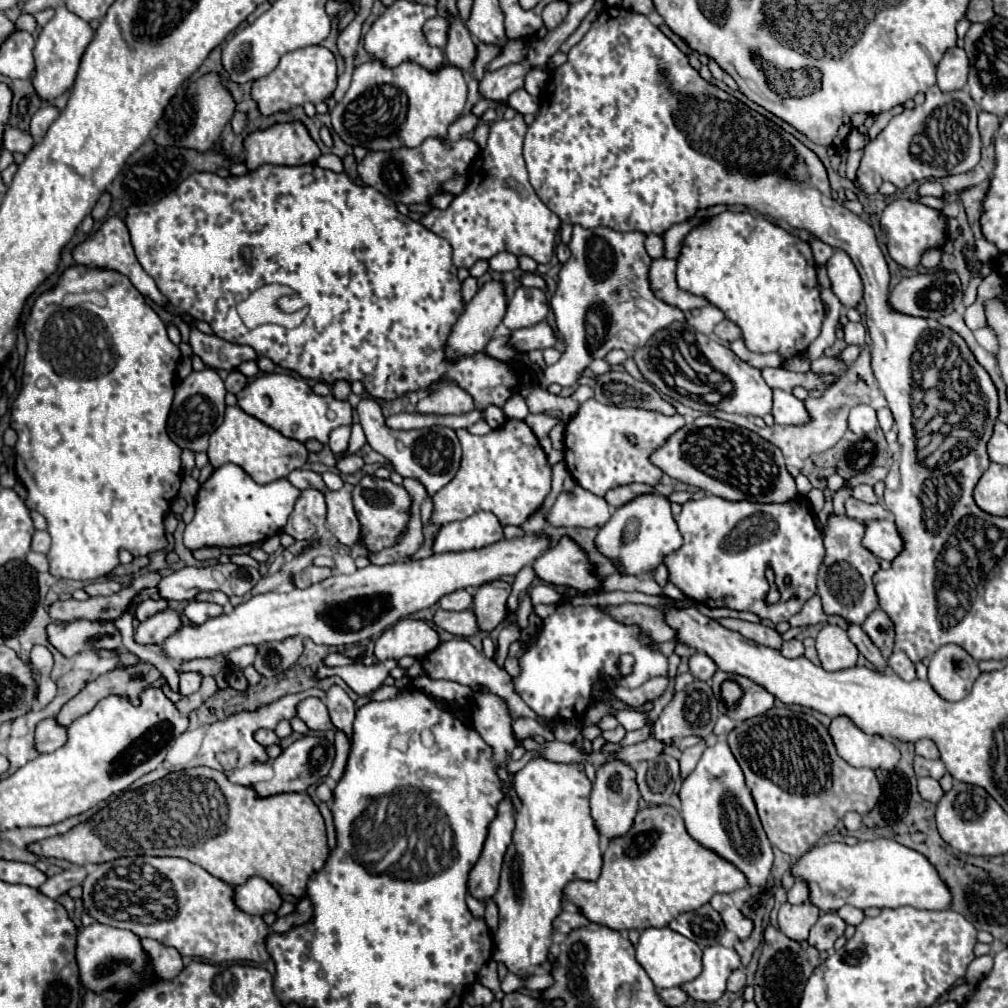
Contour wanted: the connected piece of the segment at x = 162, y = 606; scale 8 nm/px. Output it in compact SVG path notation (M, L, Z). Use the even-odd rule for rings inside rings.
M159 598L159 600L143 600L139 606L137 606L137 618L139 620L145 620L161 610L167 610L167 600Z

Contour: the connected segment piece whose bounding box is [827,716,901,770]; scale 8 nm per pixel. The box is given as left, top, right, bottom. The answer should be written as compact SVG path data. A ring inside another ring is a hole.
M847 716L833 718L827 730L833 738L837 754L855 768L891 770L901 758L893 742L877 734L875 736L865 734Z

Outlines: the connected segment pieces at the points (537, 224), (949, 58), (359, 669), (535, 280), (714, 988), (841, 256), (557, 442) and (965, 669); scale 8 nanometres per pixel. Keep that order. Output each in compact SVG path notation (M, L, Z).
M515 114L509 120L495 120L489 124L489 138L487 138L487 148L485 148L485 156L479 154L479 158L475 160L475 164L471 166L469 172L469 186L465 188L463 194L455 196L453 204L447 210L439 210L433 208L423 220L421 224L435 232L437 236L441 236L443 240L447 240L453 248L453 264L457 268L465 266L471 268L477 260L489 260L493 254L497 252L511 252L515 256L531 256L535 262L549 262L555 250L555 234L559 230L559 216L555 216L535 194L535 190L529 184L529 176L527 176L527 168L525 168L525 160L523 160L523 136L527 132L527 126L523 122L523 116Z
M949 48L937 66L937 86L943 92L959 90L967 84L969 60L963 48Z
M397 660L376 661L376 664L372 666L363 666L362 664L351 664L351 666L341 666L341 668L323 666L317 670L317 678L337 674L359 696L367 696L369 692L378 689L389 676L390 671L397 666Z
M523 274L521 276L521 284L525 288L541 288L541 290L547 290L547 284L545 284L545 280L539 274Z
M721 944L703 950L703 972L693 982L683 984L683 990L699 1002L713 1002L725 994L725 982L733 970L741 964L741 956L735 948Z
M835 250L835 254L829 258L827 274L831 278L831 290L841 304L855 308L863 298L863 284L855 264L843 250Z
M557 424L553 426L553 430L549 432L549 438L551 438L551 444L555 450L563 450L563 432L565 432L565 424Z
M955 644L941 646L929 662L929 684L945 700L963 700L979 674L977 660Z

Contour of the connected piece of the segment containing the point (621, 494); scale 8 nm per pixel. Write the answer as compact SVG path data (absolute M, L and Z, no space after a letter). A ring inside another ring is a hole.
M627 484L627 486L615 486L611 490L607 490L605 494L605 500L609 506L617 508L625 502L629 502L631 498L635 498L637 494L645 494L645 492L655 492L651 486L647 484Z

